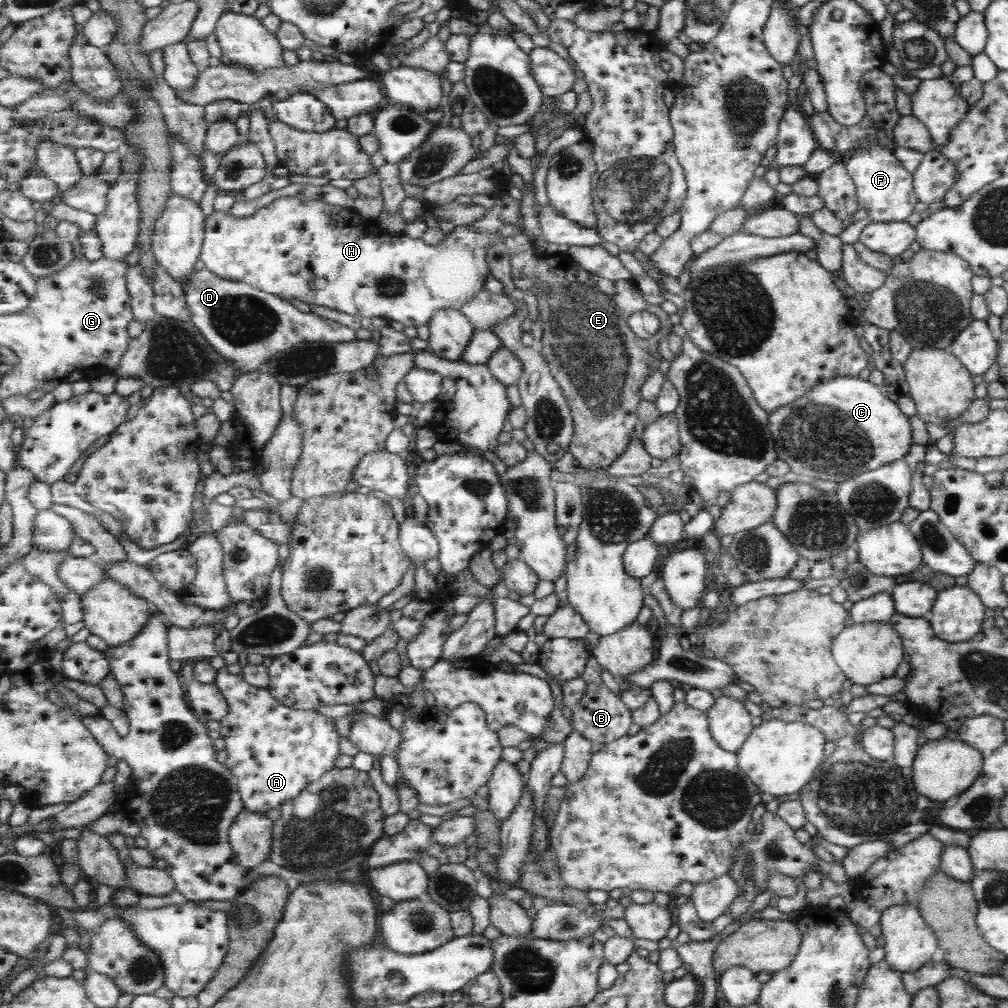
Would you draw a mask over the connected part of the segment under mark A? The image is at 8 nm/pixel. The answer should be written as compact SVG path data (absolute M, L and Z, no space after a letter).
M224 668L219 670L214 683L221 689L230 706L227 716L219 721L220 736L224 739L228 753L224 766L238 779L239 792L247 811L265 814L269 809L281 810L281 806L295 802L313 782L336 768L335 760L341 754L339 742L342 738L337 734L334 718L325 717L316 710L291 708L280 703L269 689L253 686L242 674L231 674Z

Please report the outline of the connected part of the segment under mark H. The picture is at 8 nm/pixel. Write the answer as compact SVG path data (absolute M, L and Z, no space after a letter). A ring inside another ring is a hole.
M295 197L277 199L269 206L264 206L255 214L245 218L234 217L232 212L219 213L214 211L206 218L206 235L200 260L203 261L208 270L215 272L221 278L250 283L259 290L278 295L287 301L297 299L307 305L324 306L351 316L380 317L388 321L402 323L405 327L418 328L423 324L429 325L434 320L434 314L439 310L461 310L467 302L473 302L478 296L487 294L487 280L493 274L489 263L487 263L487 249L495 244L495 238L497 238L495 232L482 232L482 230L476 230L472 224L464 224L463 226L455 226L441 244L428 244L421 238L411 238L405 230L394 234L387 232L387 230L381 230L381 228L365 228L363 217L360 216L359 220L361 222L353 220L349 224L349 208L329 204L322 200Z

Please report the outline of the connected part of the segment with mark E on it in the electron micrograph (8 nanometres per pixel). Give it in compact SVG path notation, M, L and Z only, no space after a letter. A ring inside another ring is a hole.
M525 234L509 235L504 238L504 243L509 249L515 287L525 292L532 291L539 298L540 319L544 329L540 341L542 355L548 360L550 371L562 385L574 415L575 432L569 451L585 470L605 472L626 452L637 436L636 429L641 423L638 412L643 402L643 385L649 374L654 373L664 359L660 346L663 338L672 334L670 314L661 305L647 304L641 298L639 287L632 280L607 280L595 276L575 263L567 253L556 256L543 253L537 256L534 241ZM643 311L655 314L661 321L661 330L653 338L640 338L629 327L629 318L635 312Z

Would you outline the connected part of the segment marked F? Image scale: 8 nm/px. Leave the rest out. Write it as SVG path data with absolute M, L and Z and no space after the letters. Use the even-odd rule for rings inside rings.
M876 144L859 145L847 154L843 163L846 173L855 185L858 208L866 210L867 217L869 217L872 221L904 221L905 218L911 214L913 205L918 201L915 198L912 187L912 173L907 172L907 170L899 164L896 156L893 156L892 151Z

